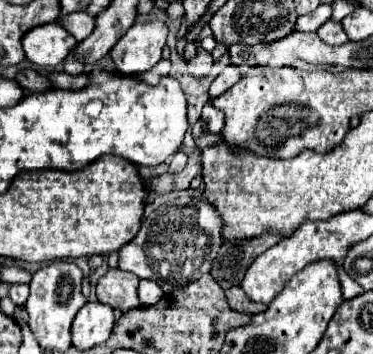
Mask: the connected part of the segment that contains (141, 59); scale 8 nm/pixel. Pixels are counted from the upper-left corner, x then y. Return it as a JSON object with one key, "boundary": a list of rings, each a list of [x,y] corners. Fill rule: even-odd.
{"boundary":[[[158,20],[132,24],[132,28],[110,50],[116,70],[122,74],[150,70],[162,58],[166,36],[168,28]]]}

